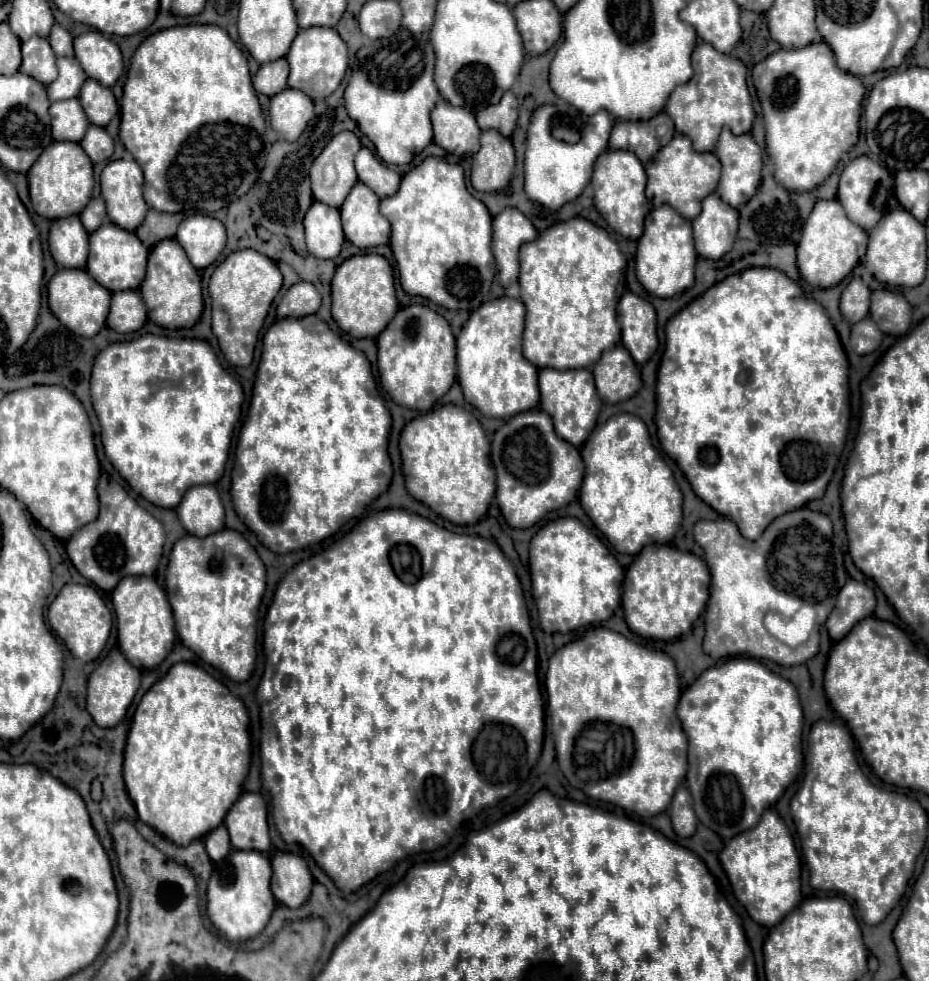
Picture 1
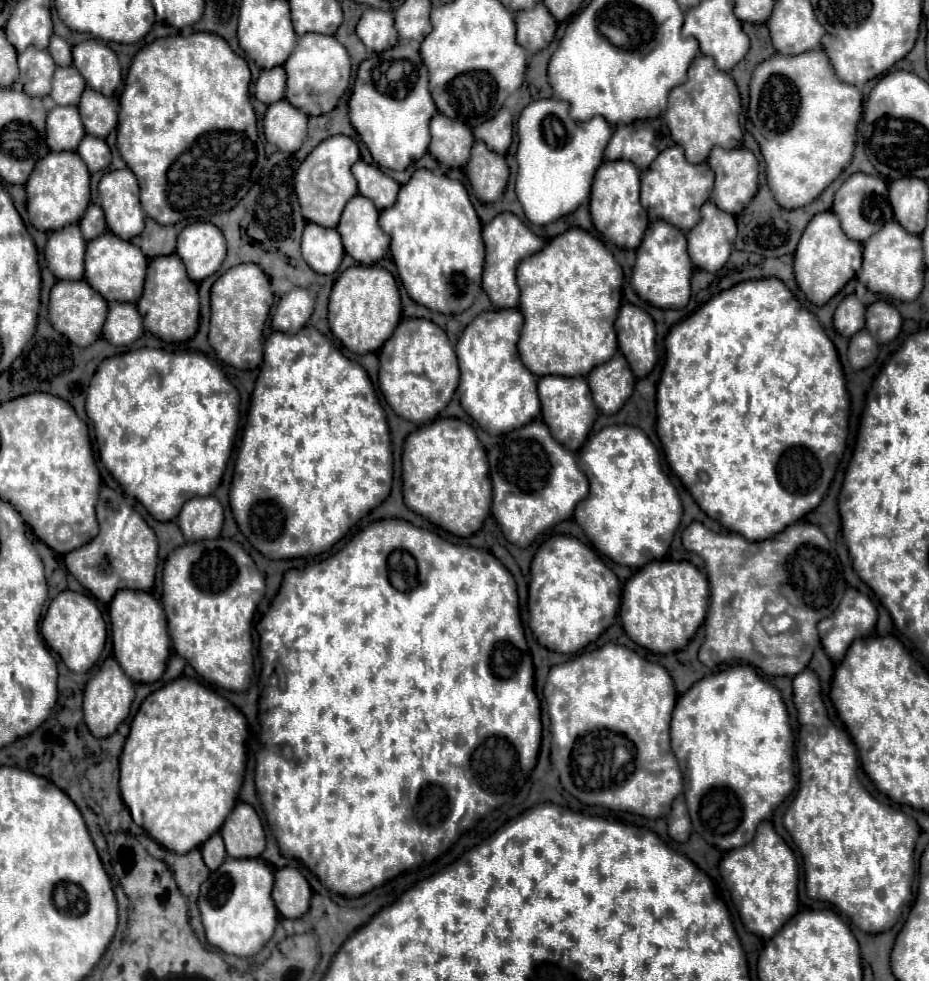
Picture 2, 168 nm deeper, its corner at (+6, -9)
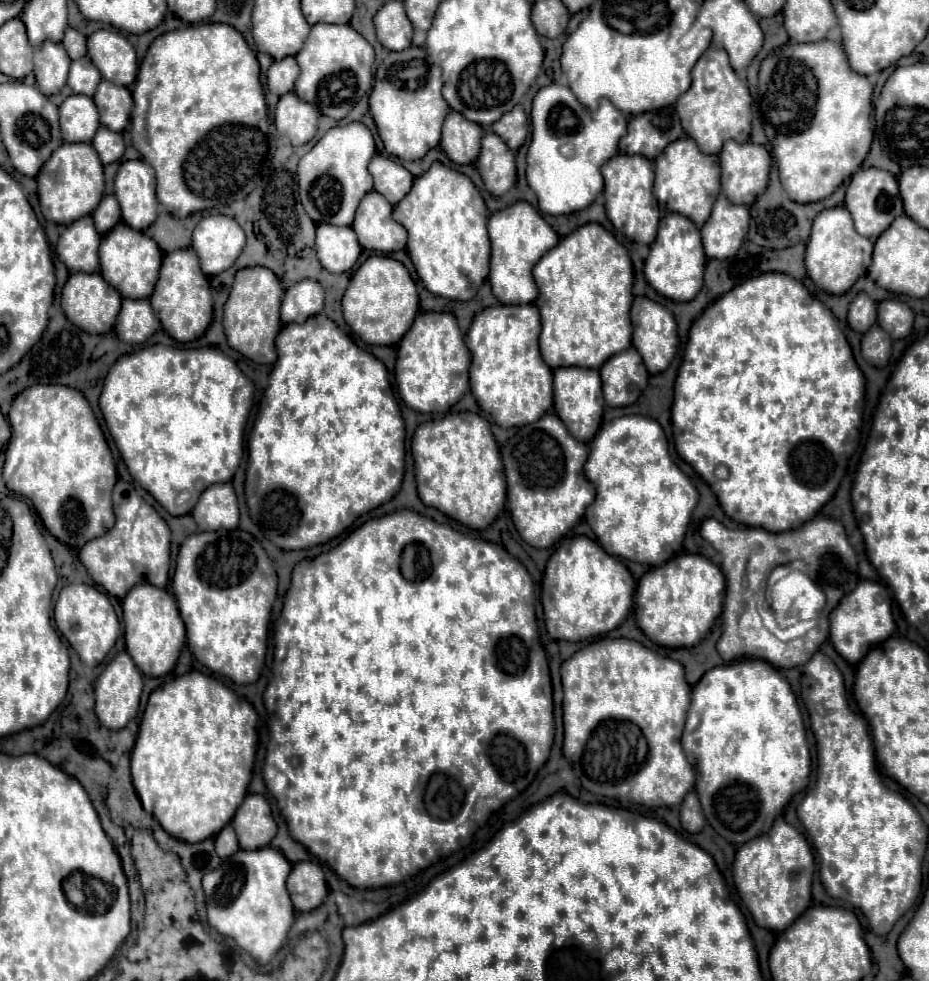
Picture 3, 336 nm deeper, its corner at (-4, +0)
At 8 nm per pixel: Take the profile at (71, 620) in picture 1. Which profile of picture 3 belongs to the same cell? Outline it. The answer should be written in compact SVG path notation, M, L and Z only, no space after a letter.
M73 583L61 589L59 599L55 603L53 617L55 617L55 625L61 631L61 635L69 641L69 645L79 653L81 661L89 667L97 667L107 657L107 653L115 645L119 631L121 631L117 613L113 605L109 603L109 597L97 587L91 587L85 583L79 583L79 585Z

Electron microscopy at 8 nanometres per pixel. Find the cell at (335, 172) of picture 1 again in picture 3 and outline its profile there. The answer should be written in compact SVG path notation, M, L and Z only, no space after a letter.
M349 123L329 129L317 145L299 161L299 195L307 215L319 223L351 225L355 209L365 193L373 189L373 177L367 171L371 157L375 155L375 143L371 131L363 123Z

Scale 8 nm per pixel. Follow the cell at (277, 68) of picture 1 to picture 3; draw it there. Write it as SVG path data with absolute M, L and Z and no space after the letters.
M285 57L283 61L273 61L267 71L267 89L275 95L291 93L299 77L299 65L295 57Z

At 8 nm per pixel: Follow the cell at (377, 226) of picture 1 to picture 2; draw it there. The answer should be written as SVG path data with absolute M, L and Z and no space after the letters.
M357 194L347 202L337 226L345 252L361 264L375 264L389 252L391 238L379 228L377 218L373 202Z

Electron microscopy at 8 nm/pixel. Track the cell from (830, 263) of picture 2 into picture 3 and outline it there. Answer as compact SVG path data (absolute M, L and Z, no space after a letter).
M843 205L831 207L821 211L815 221L813 229L807 241L807 251L805 251L805 267L807 275L811 281L833 295L843 295L845 291L851 289L851 285L867 272L872 261L873 242L867 238L855 233L851 215Z

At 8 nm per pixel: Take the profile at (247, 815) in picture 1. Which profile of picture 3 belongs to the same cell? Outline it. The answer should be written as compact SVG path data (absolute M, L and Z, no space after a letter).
M249 793L241 807L237 809L237 839L241 849L261 849L271 843L271 839L277 833L277 825L271 817L271 807L263 795L253 795Z

